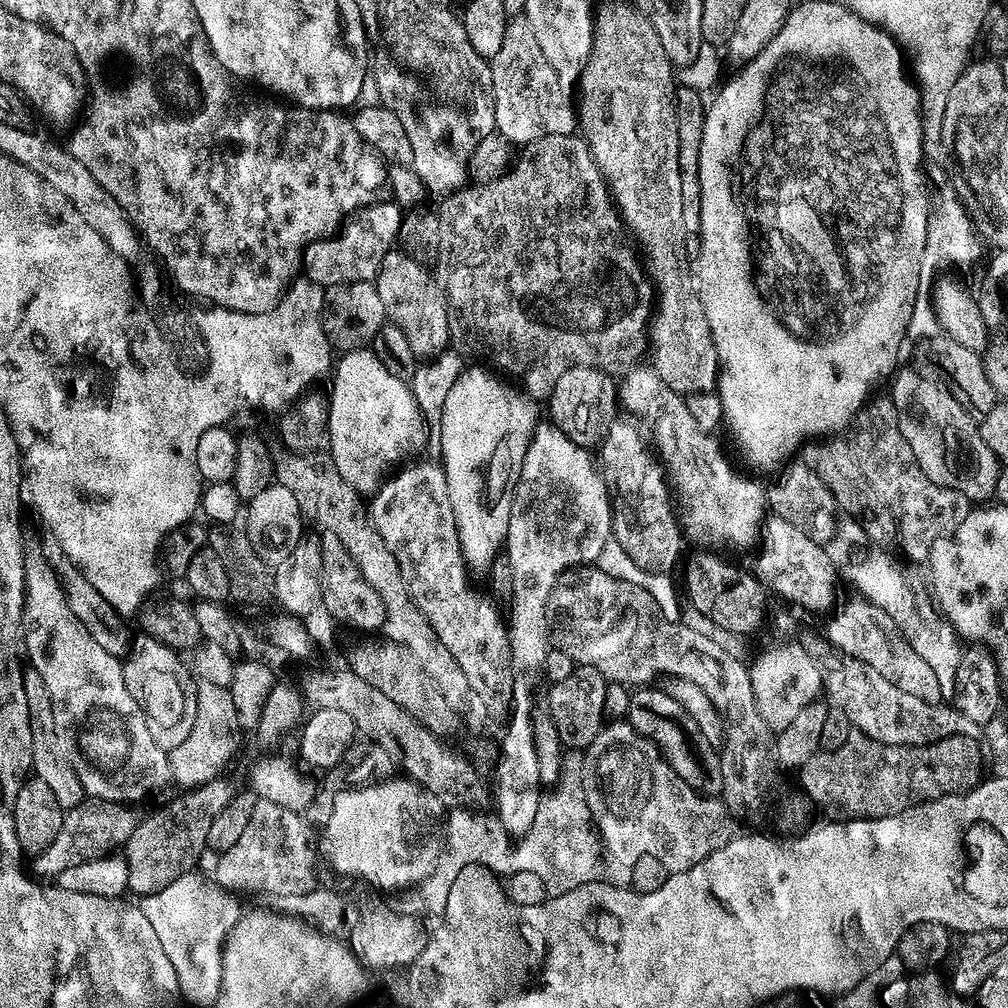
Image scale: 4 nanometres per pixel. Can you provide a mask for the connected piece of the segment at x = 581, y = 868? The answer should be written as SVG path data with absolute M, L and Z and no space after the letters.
M570 768L563 769L551 790L541 793L534 821L526 834L519 837L516 852L510 856L511 867L524 867L530 874L537 875L549 897L561 896L587 884L609 881L609 861L591 819L581 777Z

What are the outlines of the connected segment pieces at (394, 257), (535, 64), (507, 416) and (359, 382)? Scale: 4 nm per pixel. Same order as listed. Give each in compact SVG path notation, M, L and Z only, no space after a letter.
M391 250L380 259L380 267L374 273L378 298L382 298L384 315L406 334L410 350L418 358L436 358L450 344L448 334L448 304L436 284L433 273L420 265L421 261L403 250Z
M522 14L511 17L506 26L506 38L502 38L502 50L491 57L490 71L492 74L492 105L496 115L495 131L505 136L515 145L523 146L550 134L573 134L578 128L578 116L568 105L566 90L558 82L558 74L550 62L546 62L546 54L542 54L542 46L534 39L534 29Z
M484 366L476 367L480 368L468 368L465 372L463 369L446 394L438 425L438 460L444 466L448 501L454 514L464 563L472 570L488 570L508 534L509 501L506 497L514 476L512 451L516 447L520 450L527 448L532 439L532 433L538 427L538 404L527 392L501 378L495 371Z
M367 347L345 351L341 356L344 357L340 361L337 359L334 364L336 373L332 376L332 396L330 392L326 400L326 429L328 428L328 444L332 447L330 459L345 473L352 472L350 483L357 493L371 494L405 459L403 456L419 442L420 435L423 434L424 428L426 429L426 421L420 414L419 406L414 402L409 381L403 376L390 374L390 370L386 370L386 366L382 366L382 362L378 362L378 358Z

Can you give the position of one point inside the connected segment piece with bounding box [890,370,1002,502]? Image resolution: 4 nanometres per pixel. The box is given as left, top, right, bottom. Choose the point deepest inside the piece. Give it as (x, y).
(946, 443)

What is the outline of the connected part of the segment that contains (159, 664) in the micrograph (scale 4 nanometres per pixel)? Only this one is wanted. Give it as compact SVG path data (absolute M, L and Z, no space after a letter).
M140 634L140 637L132 644L132 657L123 661L124 685L137 707L148 729L153 734L168 732L180 724L184 716L184 688L180 685L180 660L175 651L169 648L163 640L157 640L154 636Z

